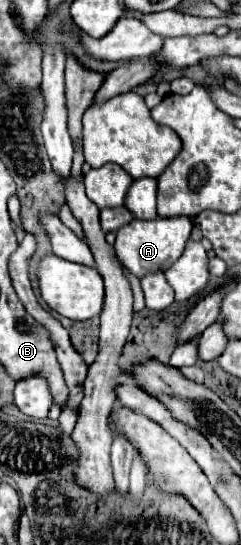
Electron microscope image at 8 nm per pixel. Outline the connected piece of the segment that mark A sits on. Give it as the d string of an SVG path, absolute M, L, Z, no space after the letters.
M185 216L177 218L155 218L155 220L133 220L125 228L117 230L117 240L115 240L115 252L119 260L129 268L131 274L135 276L145 276L147 272L163 272L169 268L185 248L185 242L189 240L191 234L191 220Z

